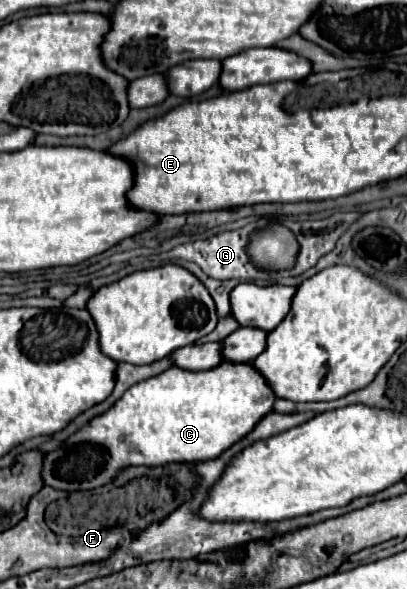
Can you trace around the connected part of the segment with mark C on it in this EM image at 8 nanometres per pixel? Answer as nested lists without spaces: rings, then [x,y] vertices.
[[[224,361],[222,365],[208,371],[186,371],[180,367],[170,367],[162,375],[146,379],[138,383],[138,387],[126,391],[120,403],[114,403],[114,407],[108,413],[94,417],[82,431],[64,441],[66,445],[64,449],[58,451],[58,459],[48,457],[44,463],[42,471],[44,485],[64,491],[94,489],[114,479],[120,467],[128,465],[158,467],[174,461],[186,463],[186,461],[208,461],[220,457],[226,449],[230,449],[246,433],[250,433],[252,427],[256,427],[256,423],[262,417],[266,417],[272,411],[276,399],[278,397],[274,397],[274,391],[270,391],[266,379],[250,363]]]

